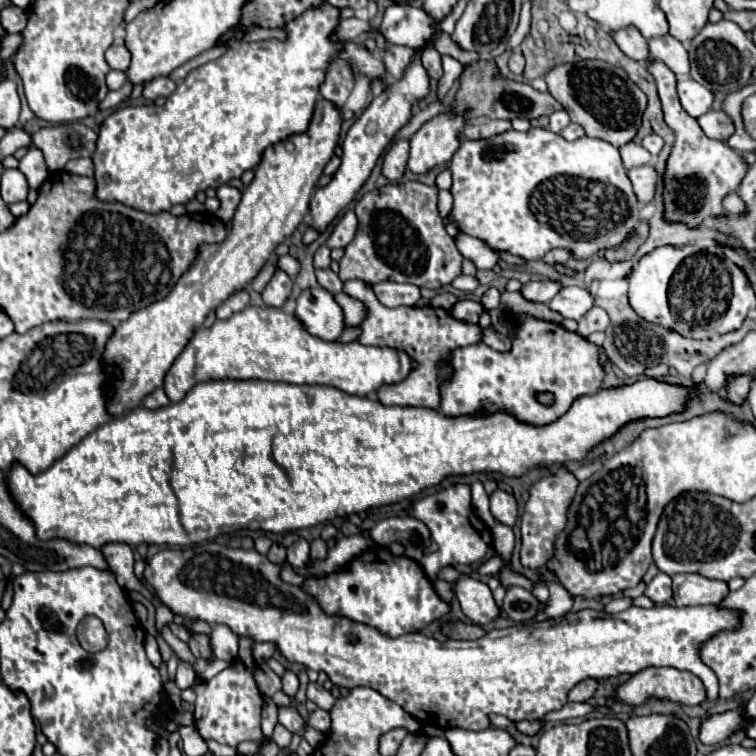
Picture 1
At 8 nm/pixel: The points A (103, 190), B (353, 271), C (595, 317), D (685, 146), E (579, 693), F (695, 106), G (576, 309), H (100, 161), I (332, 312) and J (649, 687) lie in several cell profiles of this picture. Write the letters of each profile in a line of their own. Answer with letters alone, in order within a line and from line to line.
A H
B
C
D
E
F
G
I
J

